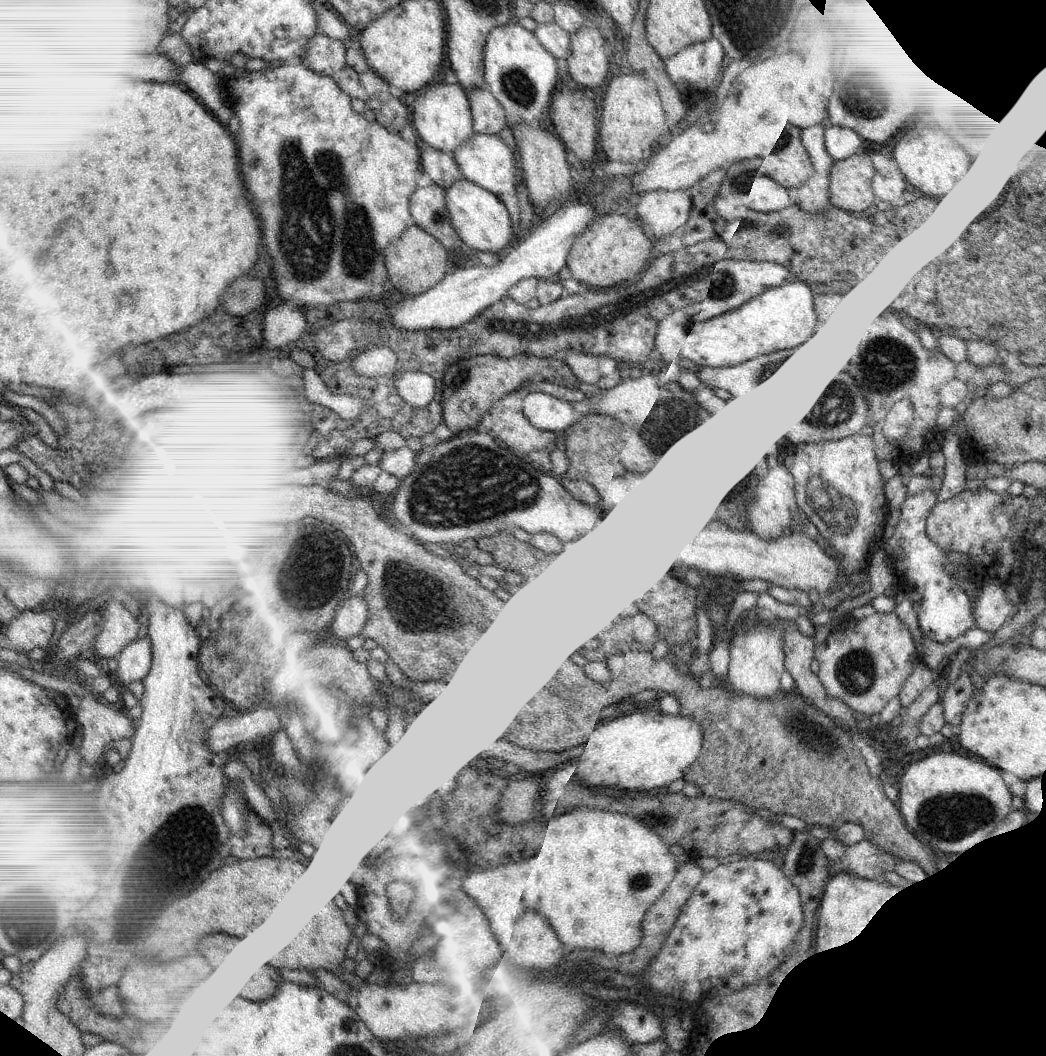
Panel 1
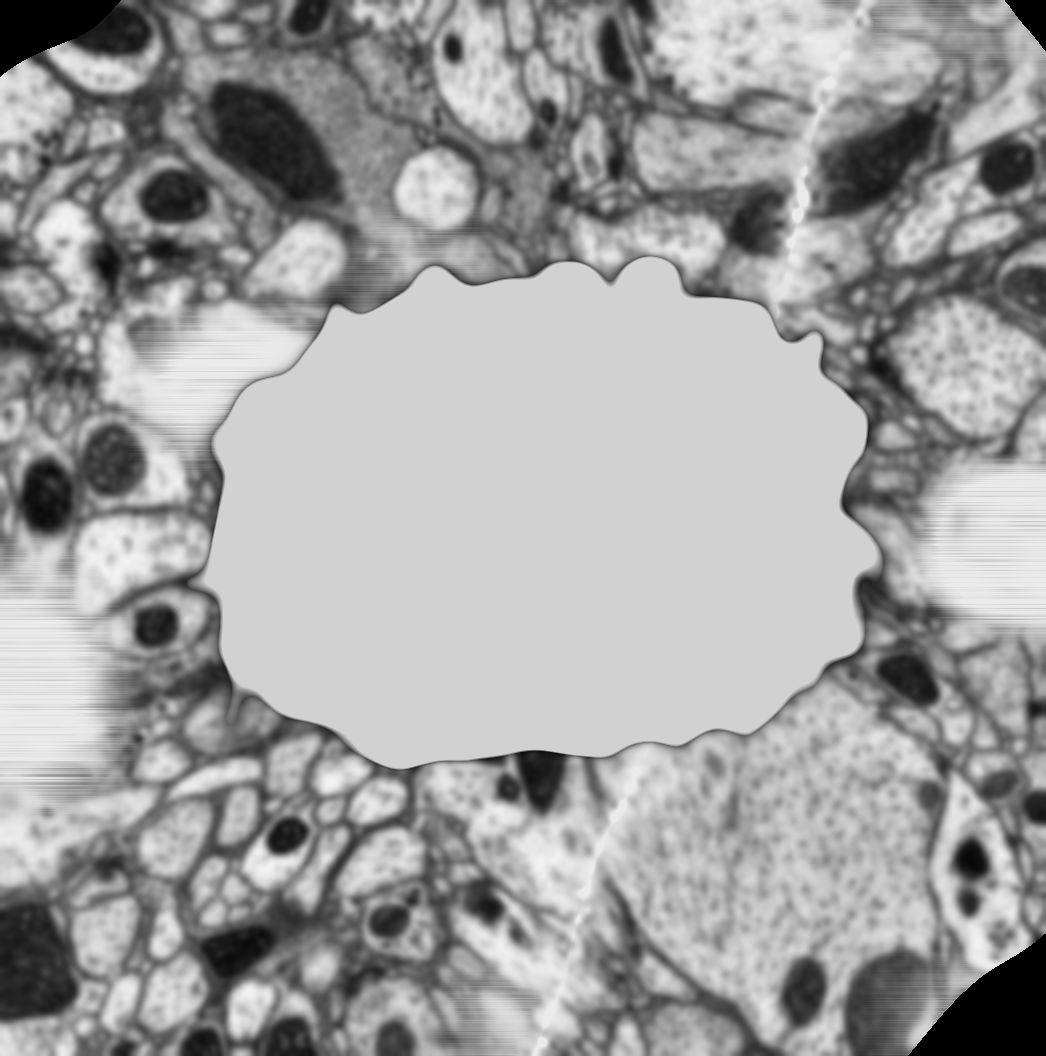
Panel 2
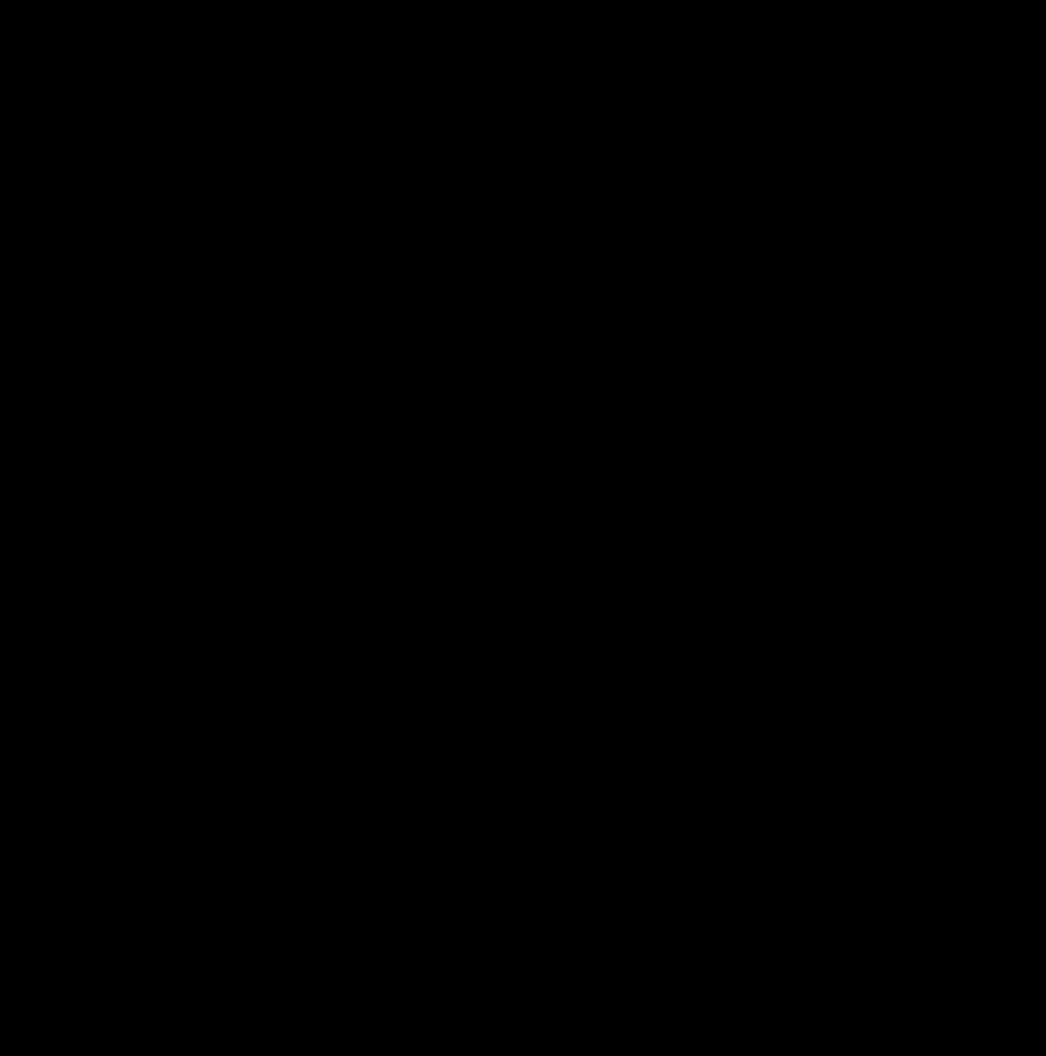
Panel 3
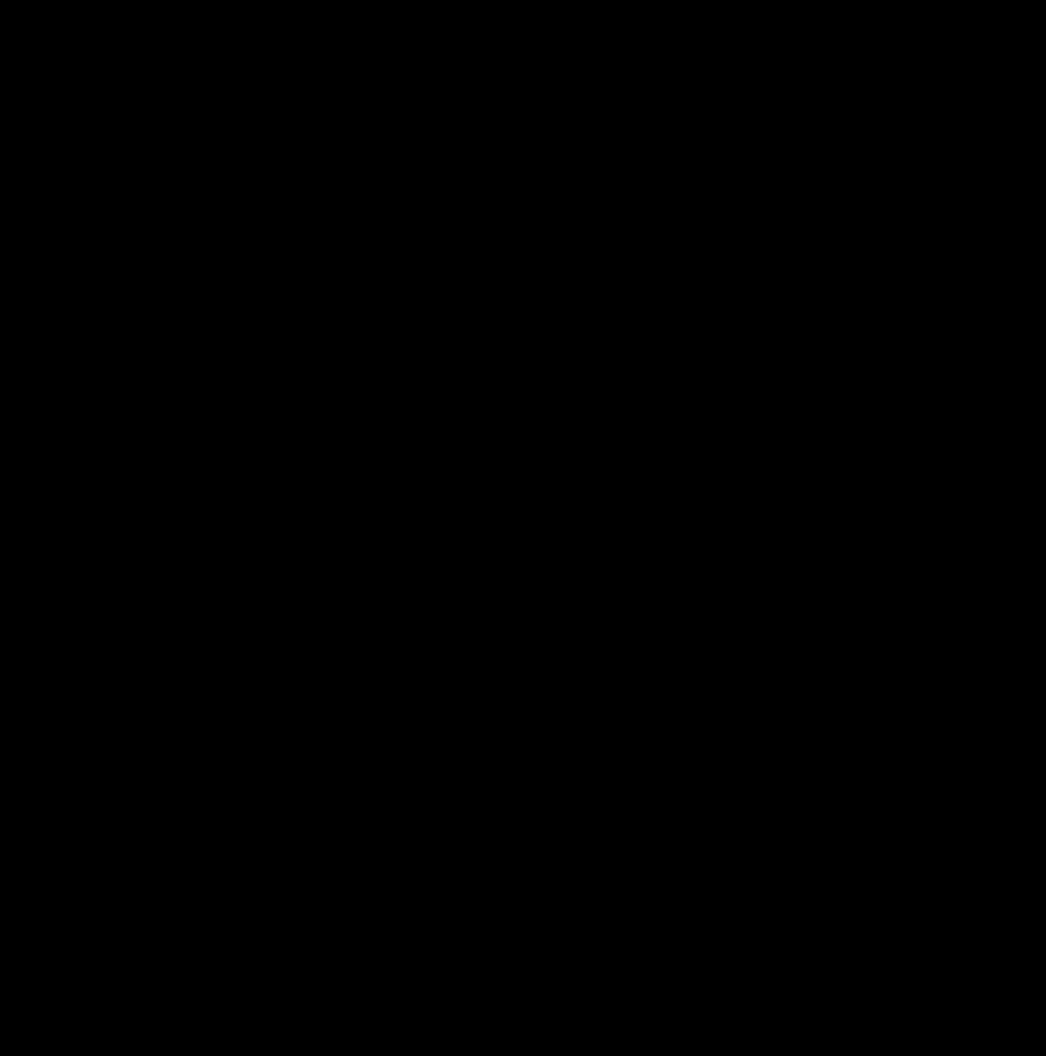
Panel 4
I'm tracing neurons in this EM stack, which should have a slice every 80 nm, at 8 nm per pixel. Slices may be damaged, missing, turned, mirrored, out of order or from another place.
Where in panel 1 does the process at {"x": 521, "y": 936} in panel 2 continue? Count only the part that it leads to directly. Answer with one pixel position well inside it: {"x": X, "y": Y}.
{"x": 275, "y": 23}

